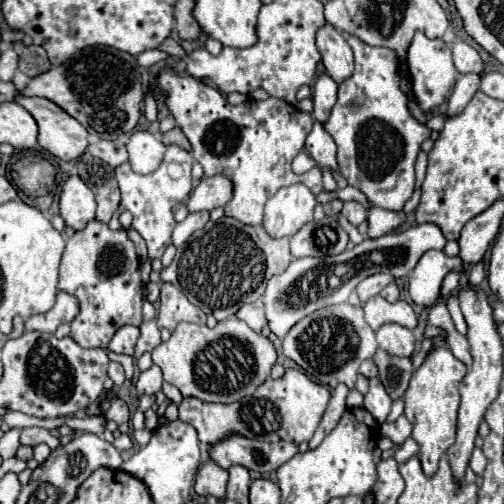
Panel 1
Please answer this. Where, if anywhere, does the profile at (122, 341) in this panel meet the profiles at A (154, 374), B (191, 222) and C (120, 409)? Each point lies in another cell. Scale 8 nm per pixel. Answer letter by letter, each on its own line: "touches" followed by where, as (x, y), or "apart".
A: apart
B: apart
C: apart

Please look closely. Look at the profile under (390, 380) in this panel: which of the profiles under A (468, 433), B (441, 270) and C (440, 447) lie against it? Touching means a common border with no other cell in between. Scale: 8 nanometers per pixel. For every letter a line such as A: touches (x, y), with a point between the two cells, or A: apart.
A: apart
B: apart
C: touches (408, 383)

